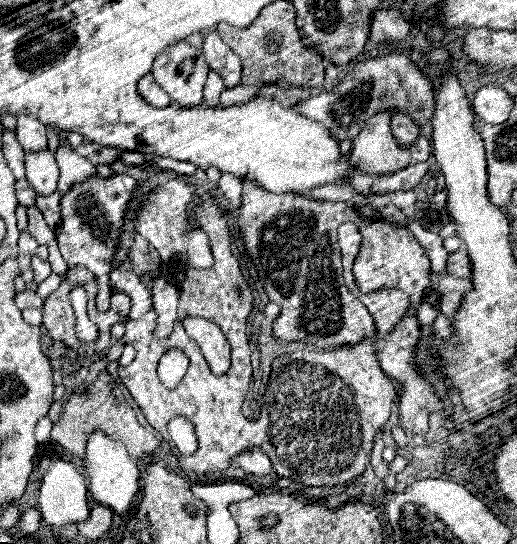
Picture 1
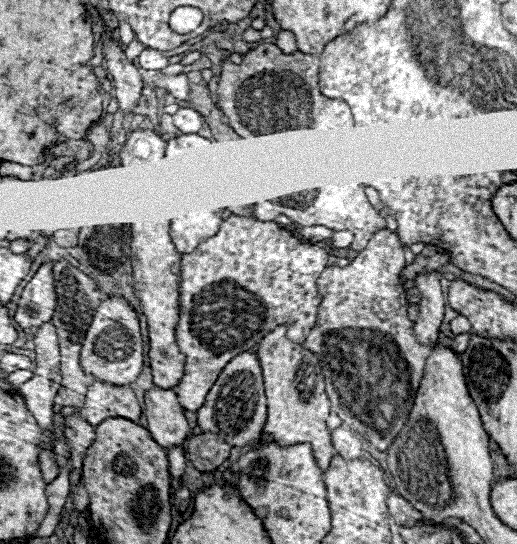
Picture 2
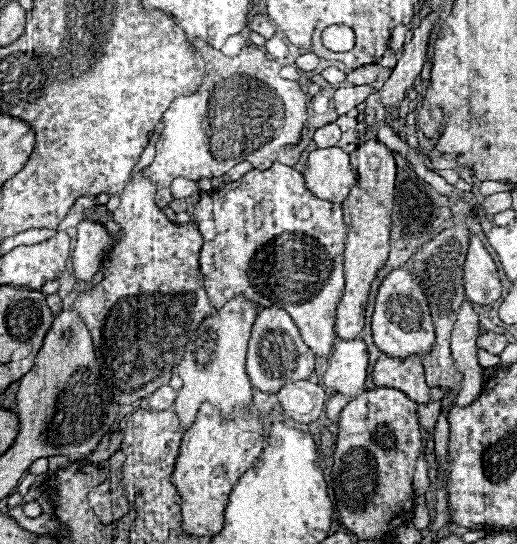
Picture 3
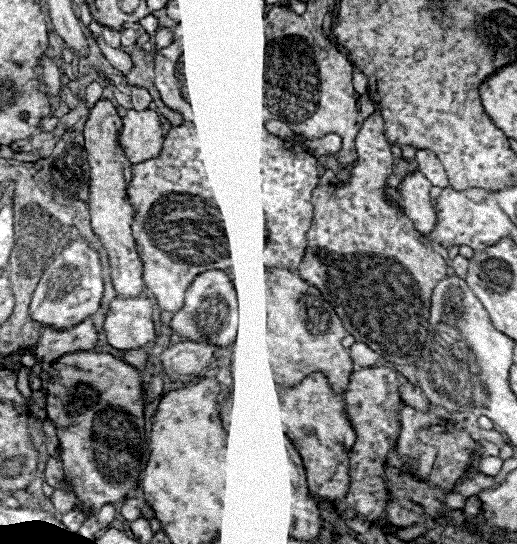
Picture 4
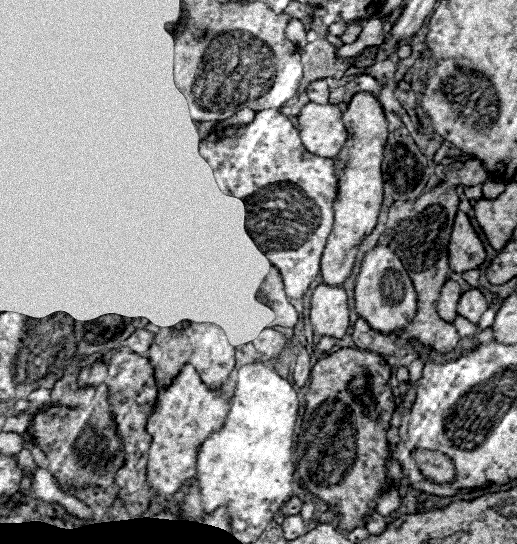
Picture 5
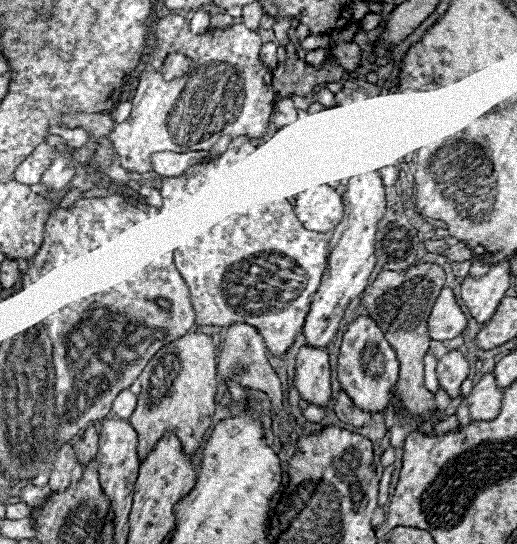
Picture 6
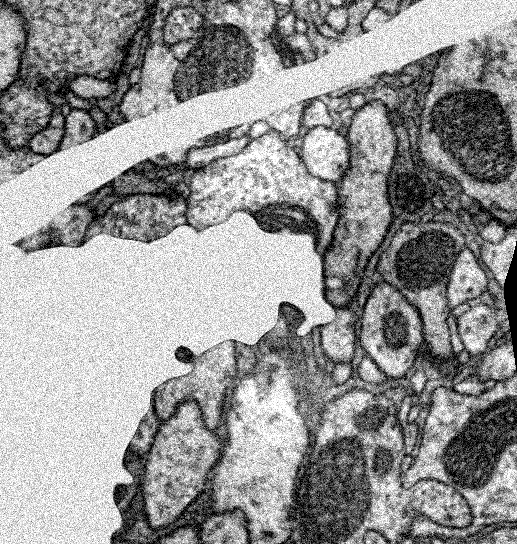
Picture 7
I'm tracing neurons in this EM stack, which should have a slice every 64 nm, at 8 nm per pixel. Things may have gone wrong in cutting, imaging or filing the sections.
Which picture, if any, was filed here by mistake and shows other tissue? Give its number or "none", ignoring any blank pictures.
1

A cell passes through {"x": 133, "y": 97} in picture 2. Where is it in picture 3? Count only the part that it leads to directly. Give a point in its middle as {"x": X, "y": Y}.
{"x": 408, "y": 70}

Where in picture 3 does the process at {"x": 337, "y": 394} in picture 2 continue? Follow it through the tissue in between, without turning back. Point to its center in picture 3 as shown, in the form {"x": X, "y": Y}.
{"x": 142, "y": 316}

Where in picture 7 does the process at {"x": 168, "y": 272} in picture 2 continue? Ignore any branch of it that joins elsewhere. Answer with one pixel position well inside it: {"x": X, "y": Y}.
{"x": 364, "y": 210}

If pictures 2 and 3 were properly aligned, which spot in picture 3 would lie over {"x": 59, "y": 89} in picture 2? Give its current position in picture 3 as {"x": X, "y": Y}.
{"x": 461, "y": 96}

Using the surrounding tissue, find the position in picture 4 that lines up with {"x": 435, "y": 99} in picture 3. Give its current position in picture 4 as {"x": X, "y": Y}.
{"x": 46, "y": 60}

